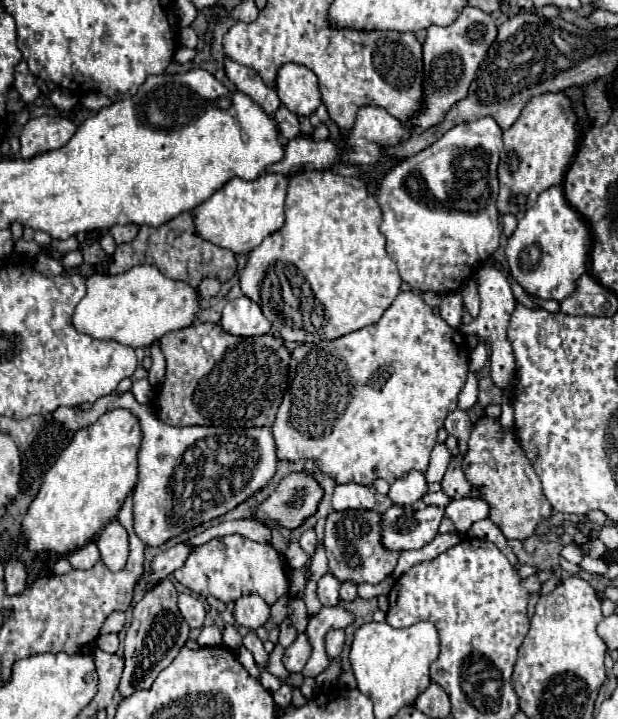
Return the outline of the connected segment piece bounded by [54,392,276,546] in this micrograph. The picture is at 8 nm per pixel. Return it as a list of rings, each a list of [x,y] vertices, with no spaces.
[[[132,392],[98,398],[90,410],[60,407],[54,411],[54,420],[66,430],[76,432],[94,424],[112,408],[128,408],[142,426],[138,484],[134,488],[134,530],[146,546],[162,546],[186,530],[224,516],[240,502],[264,490],[276,474],[276,446],[270,428],[174,428],[154,418],[150,404],[138,404]]]

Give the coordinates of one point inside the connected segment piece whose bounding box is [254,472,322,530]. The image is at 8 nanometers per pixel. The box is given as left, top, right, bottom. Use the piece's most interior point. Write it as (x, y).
(296, 498)

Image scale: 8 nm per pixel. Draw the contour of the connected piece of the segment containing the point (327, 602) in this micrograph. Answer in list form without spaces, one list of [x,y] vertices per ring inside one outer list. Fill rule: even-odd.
[[[328,572],[318,580],[318,598],[324,606],[336,606],[340,602],[338,598],[338,590],[340,590],[340,582]]]

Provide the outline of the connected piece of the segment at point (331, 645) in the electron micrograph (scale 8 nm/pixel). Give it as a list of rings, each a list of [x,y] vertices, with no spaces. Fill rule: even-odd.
[[[330,630],[326,634],[326,652],[330,658],[338,658],[344,646],[344,638],[338,638],[338,630]]]

